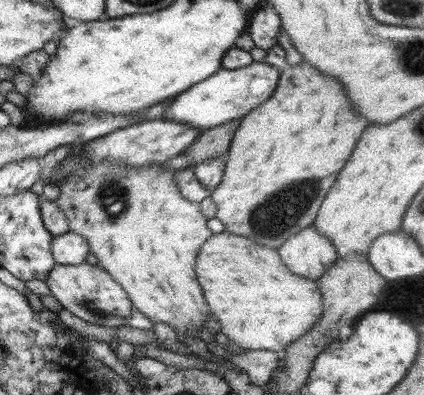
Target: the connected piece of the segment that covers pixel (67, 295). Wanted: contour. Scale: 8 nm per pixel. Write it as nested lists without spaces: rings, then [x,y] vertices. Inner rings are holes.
[[[84,262],[76,266],[64,266],[56,263],[45,282],[50,289],[50,295],[54,296],[64,309],[90,324],[106,327],[126,326],[132,315],[133,305],[128,293],[99,265]]]

